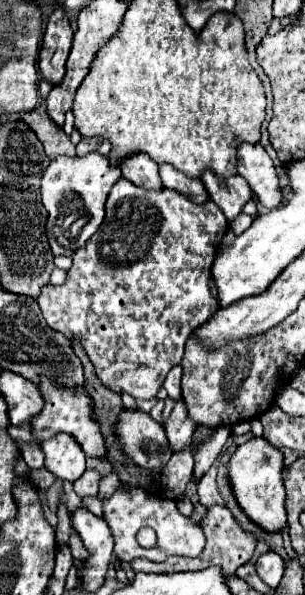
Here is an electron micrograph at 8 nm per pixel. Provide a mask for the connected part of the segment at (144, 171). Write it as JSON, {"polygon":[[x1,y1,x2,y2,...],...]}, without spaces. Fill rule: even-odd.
{"polygon":[[127,155,125,159,121,159,121,171,123,171,123,177,133,181,135,185,141,185,147,189,163,187,157,173,157,163,153,163,149,155]]}

